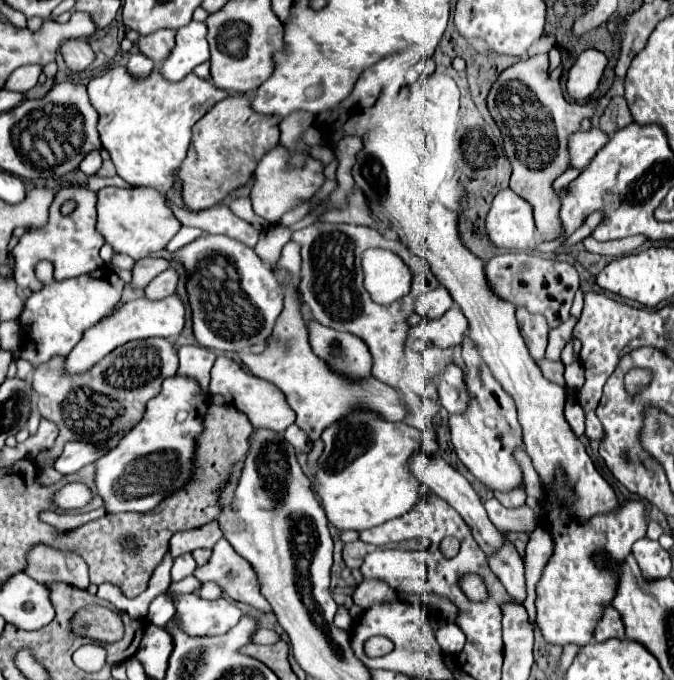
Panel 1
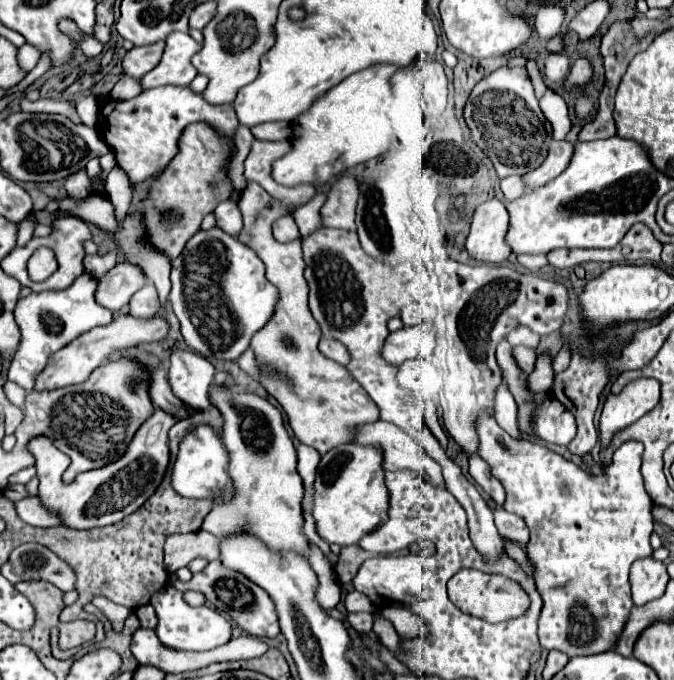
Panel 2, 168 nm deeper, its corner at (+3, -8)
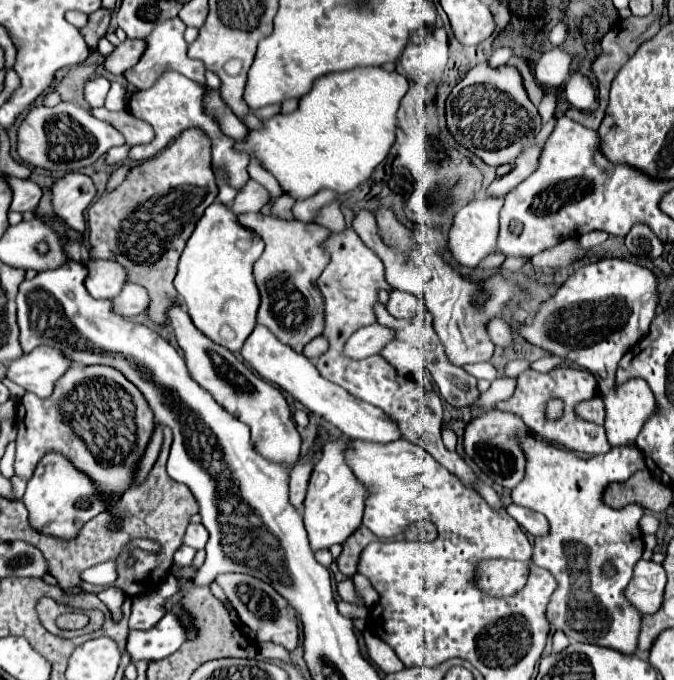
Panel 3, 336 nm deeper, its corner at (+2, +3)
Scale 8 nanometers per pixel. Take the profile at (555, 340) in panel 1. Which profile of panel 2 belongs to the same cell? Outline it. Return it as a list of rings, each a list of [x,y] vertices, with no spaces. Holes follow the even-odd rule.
[[[543,351],[537,359],[537,365],[535,365],[535,371],[533,375],[527,377],[527,383],[529,383],[529,389],[533,393],[551,393],[553,391],[553,383],[555,383],[555,371],[553,371],[553,357]]]

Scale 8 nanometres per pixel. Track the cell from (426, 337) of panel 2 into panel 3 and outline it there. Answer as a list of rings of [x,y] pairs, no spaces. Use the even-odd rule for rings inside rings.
[[[372,324],[372,326],[364,326],[360,330],[356,330],[344,344],[344,356],[352,358],[352,360],[362,360],[368,356],[374,356],[380,352],[382,344],[386,344],[386,340],[394,338],[394,330],[380,326],[380,324]]]

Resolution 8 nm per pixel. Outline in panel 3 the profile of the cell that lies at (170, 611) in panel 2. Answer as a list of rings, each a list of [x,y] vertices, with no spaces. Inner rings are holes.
[[[166,614],[150,630],[130,630],[126,638],[126,652],[130,654],[132,662],[156,662],[174,654],[186,636],[188,632],[178,622],[178,618],[174,614]]]

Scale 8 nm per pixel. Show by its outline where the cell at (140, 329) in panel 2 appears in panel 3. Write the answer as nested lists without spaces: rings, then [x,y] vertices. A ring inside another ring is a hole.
[[[38,346],[30,354],[10,362],[6,378],[22,386],[26,392],[46,398],[52,392],[54,382],[66,372],[66,366],[70,366],[70,360],[60,350]]]

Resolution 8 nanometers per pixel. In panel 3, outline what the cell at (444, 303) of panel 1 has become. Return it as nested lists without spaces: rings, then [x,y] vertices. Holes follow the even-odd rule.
[[[392,290],[390,300],[386,302],[386,310],[394,318],[412,318],[418,312],[418,300],[408,292]]]

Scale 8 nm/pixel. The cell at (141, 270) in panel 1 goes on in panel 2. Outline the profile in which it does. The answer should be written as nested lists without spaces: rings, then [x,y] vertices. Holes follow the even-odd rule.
[[[121,261],[105,277],[99,279],[97,301],[101,305],[109,307],[111,311],[119,311],[119,309],[127,307],[133,293],[139,291],[145,283],[147,283],[147,279],[145,279],[145,273],[141,271],[141,267]]]

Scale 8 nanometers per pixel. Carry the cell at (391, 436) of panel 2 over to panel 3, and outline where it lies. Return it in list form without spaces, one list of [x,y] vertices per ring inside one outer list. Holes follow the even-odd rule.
[[[256,324],[252,334],[246,338],[240,354],[264,380],[292,394],[304,408],[322,416],[332,426],[340,428],[348,438],[360,438],[380,444],[388,444],[400,438],[398,428],[394,428],[394,422],[386,418],[384,412],[380,412],[380,408],[374,408],[372,404],[366,404],[362,400],[354,400],[354,396],[350,396],[344,388],[338,388],[338,384],[330,384],[330,380],[320,376],[312,360],[282,344],[266,326]]]

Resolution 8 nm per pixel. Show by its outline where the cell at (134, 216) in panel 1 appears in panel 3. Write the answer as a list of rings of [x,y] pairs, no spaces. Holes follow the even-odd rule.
[[[180,306],[170,308],[168,316],[170,316],[170,326],[176,332],[178,346],[184,352],[184,360],[190,376],[202,388],[206,388],[226,410],[230,410],[234,416],[238,416],[238,420],[250,426],[252,440],[258,452],[266,454],[270,460],[282,460],[292,464],[300,454],[300,434],[292,422],[292,414],[282,392],[274,388],[270,382],[262,380],[256,372],[246,368],[230,350],[206,338],[192,324],[190,316]]]

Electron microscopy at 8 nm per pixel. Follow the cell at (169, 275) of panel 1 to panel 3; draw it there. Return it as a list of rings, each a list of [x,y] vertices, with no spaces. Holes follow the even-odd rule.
[[[126,282],[122,292],[112,300],[112,312],[116,312],[122,318],[130,318],[142,314],[146,310],[148,300],[150,298],[146,296],[146,290],[142,286]]]

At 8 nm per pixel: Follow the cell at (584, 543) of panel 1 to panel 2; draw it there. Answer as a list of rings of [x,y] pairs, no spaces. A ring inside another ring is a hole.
[[[481,419],[479,423],[479,455],[491,467],[495,479],[501,479],[505,487],[507,501],[505,509],[517,513],[525,519],[531,529],[531,541],[527,545],[527,555],[535,563],[535,585],[543,599],[543,609],[539,617],[539,645],[547,651],[563,651],[569,657],[575,655],[595,655],[609,651],[625,625],[631,601],[629,587],[629,567],[635,559],[649,557],[653,553],[649,545],[649,535],[653,531],[653,501],[649,499],[643,477],[639,473],[643,447],[637,441],[623,443],[611,465],[605,467],[603,475],[587,475],[575,463],[563,459],[555,451],[541,443],[529,439],[511,439],[495,419]]]

